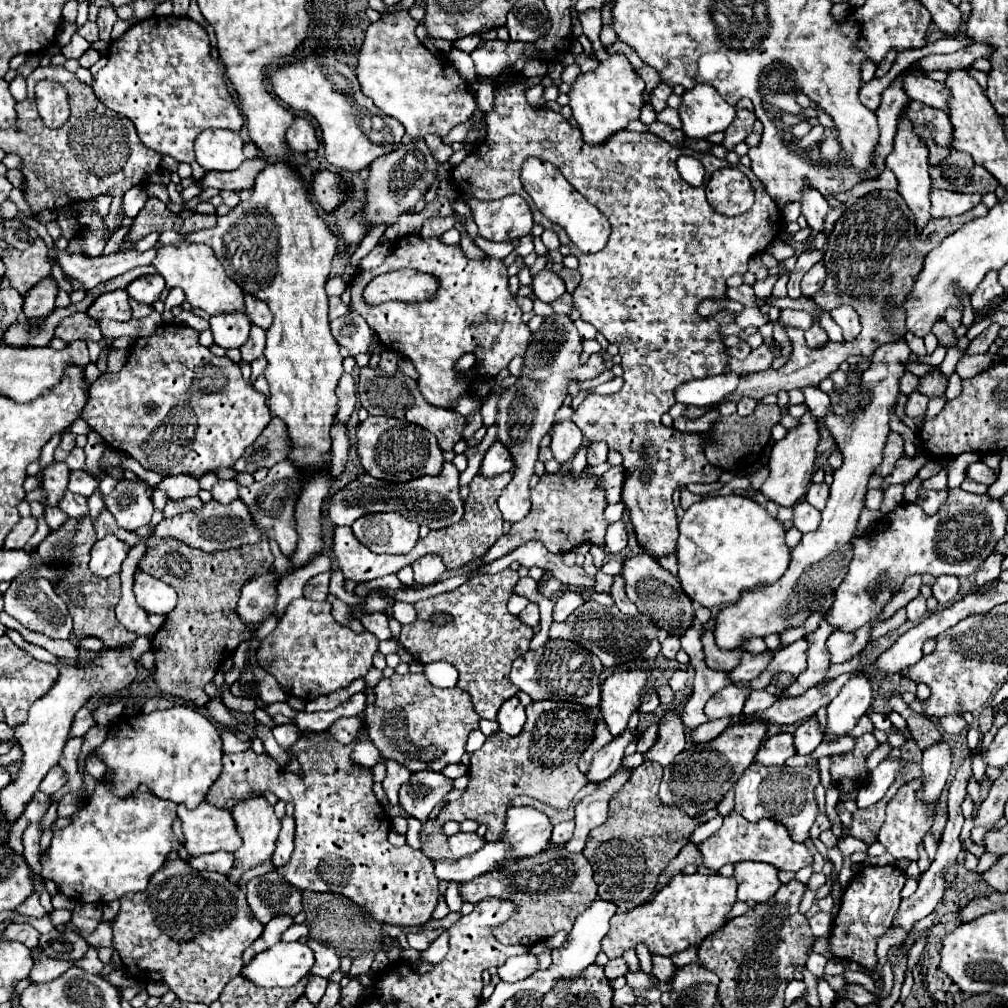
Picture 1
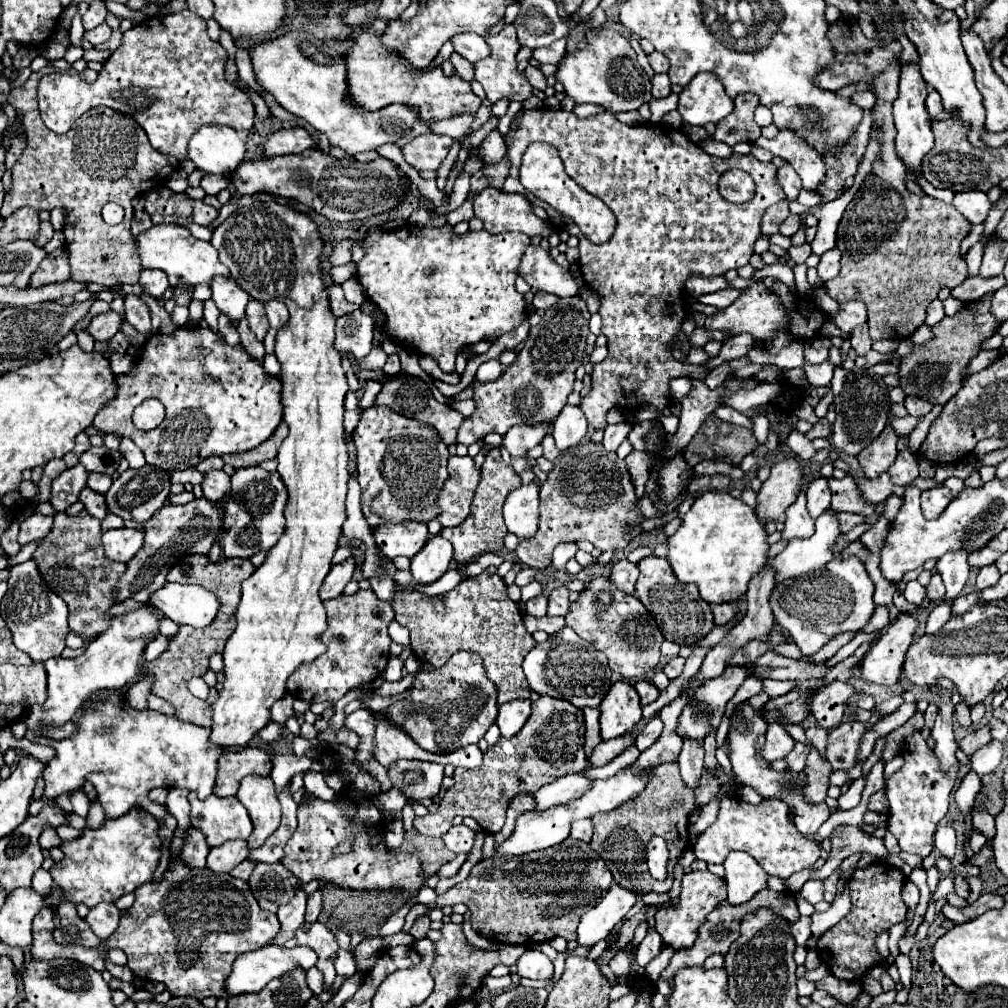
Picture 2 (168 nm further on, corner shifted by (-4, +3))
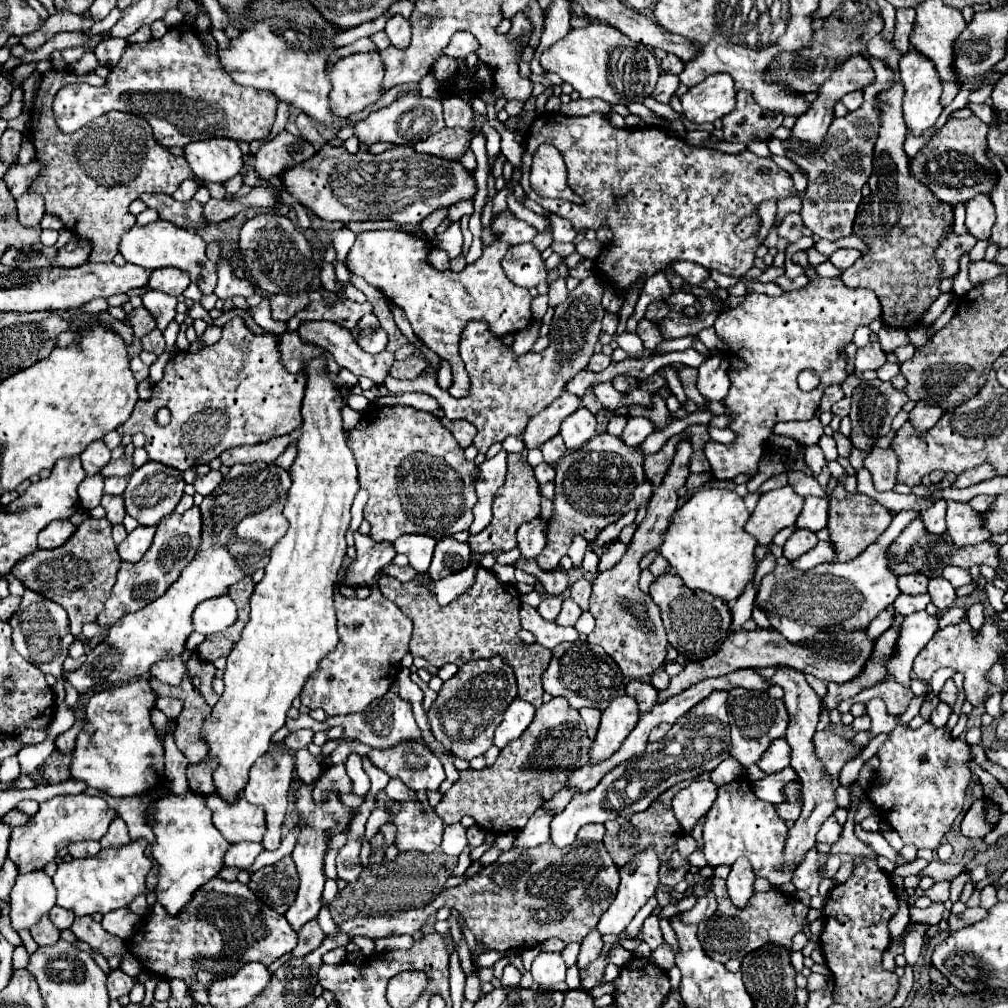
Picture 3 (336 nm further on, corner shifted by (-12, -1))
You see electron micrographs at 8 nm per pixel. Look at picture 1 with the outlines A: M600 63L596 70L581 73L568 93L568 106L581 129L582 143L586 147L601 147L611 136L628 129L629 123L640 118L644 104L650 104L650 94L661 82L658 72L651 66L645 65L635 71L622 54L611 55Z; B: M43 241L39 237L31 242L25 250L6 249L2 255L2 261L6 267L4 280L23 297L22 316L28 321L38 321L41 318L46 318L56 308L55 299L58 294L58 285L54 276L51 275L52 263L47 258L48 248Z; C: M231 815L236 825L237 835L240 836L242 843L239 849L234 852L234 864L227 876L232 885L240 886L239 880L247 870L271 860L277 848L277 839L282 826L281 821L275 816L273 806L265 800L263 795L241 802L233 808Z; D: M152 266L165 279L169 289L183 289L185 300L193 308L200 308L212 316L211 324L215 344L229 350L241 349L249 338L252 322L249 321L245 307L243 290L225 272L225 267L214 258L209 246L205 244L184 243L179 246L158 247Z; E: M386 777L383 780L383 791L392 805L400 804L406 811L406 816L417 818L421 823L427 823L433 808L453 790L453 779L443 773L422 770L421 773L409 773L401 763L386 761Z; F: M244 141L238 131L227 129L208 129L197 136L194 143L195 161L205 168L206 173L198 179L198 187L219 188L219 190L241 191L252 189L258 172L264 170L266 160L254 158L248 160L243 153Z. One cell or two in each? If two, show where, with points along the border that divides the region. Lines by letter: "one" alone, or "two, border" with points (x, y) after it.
A: two, border (638, 71), (638, 76), (644, 84), (642, 93), (644, 103)
B: two, border (50, 274), (37, 285), (23, 297)
C: one
D: two, border (246, 316), (240, 312), (233, 312), (217, 313), (212, 317)
E: two, border (410, 773), (408, 780), (397, 792), (397, 801), (399, 803)
F: two, border (246, 159), (232, 170), (219, 171), (210, 169), (206, 171)

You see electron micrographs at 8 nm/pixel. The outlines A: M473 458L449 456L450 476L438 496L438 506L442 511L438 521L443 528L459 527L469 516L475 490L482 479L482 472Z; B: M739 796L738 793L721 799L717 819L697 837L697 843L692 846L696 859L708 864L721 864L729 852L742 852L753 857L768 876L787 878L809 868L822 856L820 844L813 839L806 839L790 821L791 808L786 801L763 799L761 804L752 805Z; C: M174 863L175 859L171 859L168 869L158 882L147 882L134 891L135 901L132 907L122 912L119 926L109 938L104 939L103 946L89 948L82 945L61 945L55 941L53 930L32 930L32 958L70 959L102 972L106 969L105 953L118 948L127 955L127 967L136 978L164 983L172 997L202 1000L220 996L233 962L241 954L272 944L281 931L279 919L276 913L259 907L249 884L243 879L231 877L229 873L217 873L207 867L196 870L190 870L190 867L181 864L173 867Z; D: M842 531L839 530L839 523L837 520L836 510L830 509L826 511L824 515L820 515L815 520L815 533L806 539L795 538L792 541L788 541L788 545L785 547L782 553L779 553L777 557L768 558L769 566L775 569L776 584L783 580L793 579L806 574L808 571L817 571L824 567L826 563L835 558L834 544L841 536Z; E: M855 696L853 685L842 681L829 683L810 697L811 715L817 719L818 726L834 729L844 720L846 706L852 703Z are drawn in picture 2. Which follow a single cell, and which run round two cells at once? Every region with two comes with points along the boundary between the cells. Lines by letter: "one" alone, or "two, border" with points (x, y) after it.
A: one
B: one
C: one
D: one
E: one

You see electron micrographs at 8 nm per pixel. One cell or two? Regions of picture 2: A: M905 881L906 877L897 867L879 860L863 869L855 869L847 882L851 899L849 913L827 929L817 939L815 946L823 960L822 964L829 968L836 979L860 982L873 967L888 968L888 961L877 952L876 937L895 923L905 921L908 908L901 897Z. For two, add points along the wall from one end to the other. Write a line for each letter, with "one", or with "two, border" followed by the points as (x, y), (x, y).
A: one

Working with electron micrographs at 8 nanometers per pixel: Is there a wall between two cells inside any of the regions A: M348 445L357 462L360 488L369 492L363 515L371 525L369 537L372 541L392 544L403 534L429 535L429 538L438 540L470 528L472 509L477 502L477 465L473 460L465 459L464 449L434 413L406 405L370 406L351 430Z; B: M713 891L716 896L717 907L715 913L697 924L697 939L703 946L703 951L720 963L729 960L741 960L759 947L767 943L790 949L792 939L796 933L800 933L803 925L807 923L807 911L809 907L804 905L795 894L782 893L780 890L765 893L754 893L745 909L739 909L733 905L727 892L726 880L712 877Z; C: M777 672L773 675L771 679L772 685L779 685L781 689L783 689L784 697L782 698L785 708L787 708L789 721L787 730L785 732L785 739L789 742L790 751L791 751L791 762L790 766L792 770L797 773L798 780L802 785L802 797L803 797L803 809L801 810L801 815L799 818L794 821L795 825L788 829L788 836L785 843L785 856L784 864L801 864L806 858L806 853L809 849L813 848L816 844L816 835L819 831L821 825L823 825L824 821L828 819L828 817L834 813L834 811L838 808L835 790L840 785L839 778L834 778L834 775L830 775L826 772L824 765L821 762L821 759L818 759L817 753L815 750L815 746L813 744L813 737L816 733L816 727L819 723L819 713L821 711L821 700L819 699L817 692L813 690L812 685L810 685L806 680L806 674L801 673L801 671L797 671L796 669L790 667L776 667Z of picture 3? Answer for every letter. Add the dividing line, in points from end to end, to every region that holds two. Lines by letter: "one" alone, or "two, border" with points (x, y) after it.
A: one
B: one
C: one

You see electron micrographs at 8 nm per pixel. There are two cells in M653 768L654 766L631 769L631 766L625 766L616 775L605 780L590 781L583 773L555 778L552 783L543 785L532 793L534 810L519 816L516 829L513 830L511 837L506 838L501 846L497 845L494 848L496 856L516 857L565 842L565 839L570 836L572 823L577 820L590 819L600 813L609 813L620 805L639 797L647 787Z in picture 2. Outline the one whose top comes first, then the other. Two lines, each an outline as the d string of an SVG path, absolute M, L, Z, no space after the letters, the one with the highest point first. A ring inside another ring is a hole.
M625 766L610 779L591 781L590 787L586 788L585 793L578 796L578 799L569 800L565 804L553 806L540 813L534 810L523 813L517 819L516 829L513 830L511 837L506 838L501 846L497 845L494 848L496 856L516 857L545 850L565 842L565 839L570 836L572 823L577 822L577 820L590 819L600 813L609 813L620 805L639 797L644 788L647 787L653 768L654 766L631 769L631 766Z
M583 773L555 778L552 783L543 785L532 793L534 811L540 813L553 806L565 804L569 800L578 799L578 796L583 795L586 788L590 787L590 782L590 779L586 778Z

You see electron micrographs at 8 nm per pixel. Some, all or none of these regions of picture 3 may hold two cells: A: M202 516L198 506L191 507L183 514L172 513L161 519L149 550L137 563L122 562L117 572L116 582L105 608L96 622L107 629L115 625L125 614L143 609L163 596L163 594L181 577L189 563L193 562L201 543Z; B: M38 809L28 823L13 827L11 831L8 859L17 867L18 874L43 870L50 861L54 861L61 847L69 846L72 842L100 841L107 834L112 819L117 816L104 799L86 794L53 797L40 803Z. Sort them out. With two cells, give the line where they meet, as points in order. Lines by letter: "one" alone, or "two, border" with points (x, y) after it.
A: one
B: one

